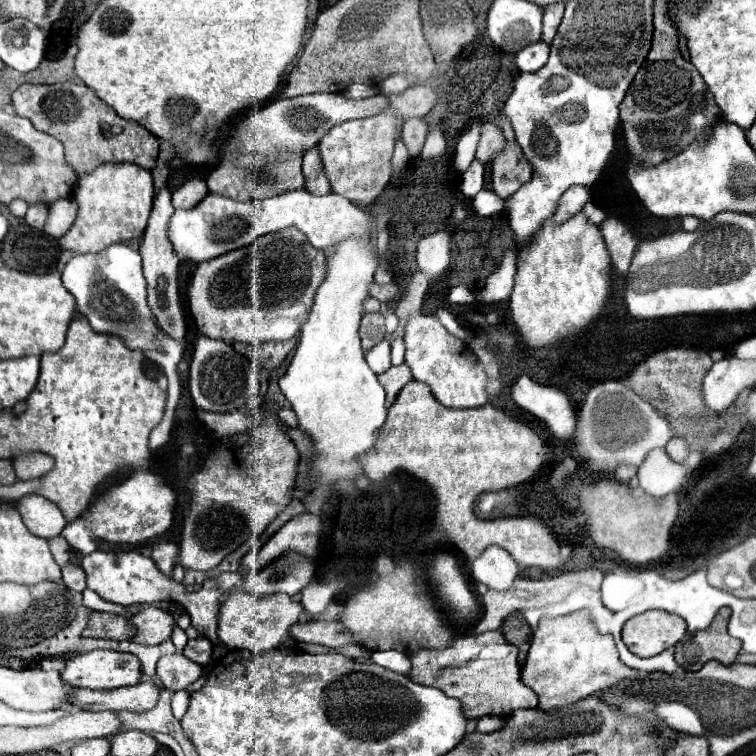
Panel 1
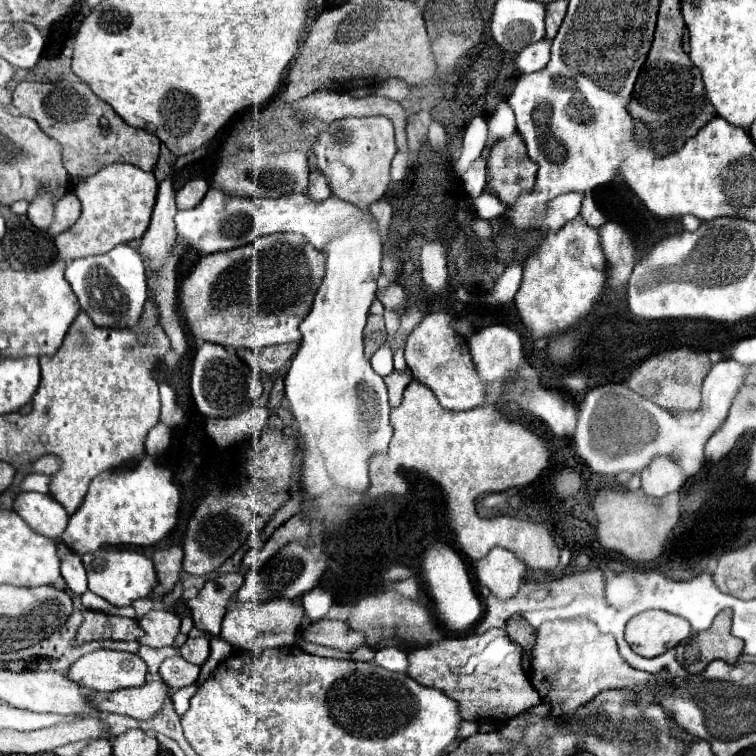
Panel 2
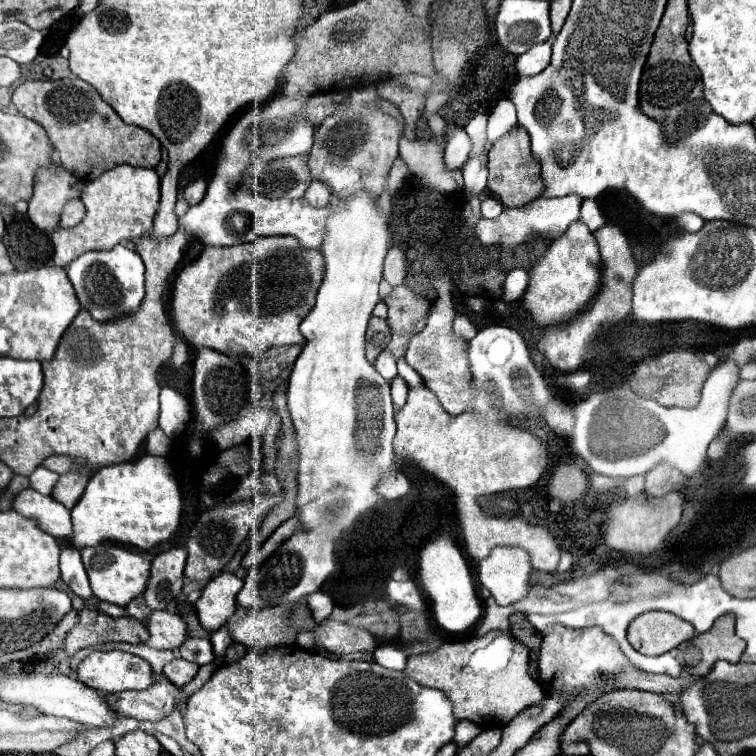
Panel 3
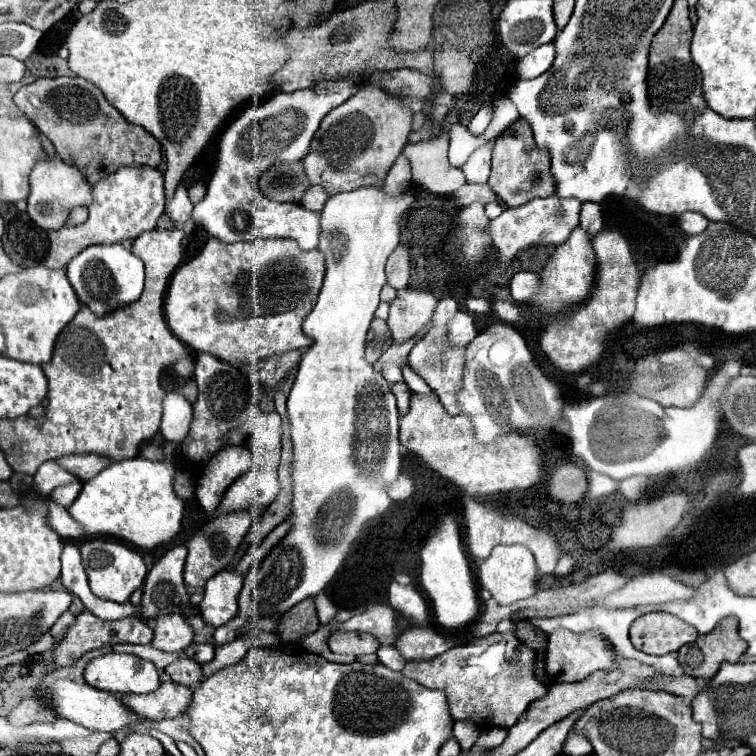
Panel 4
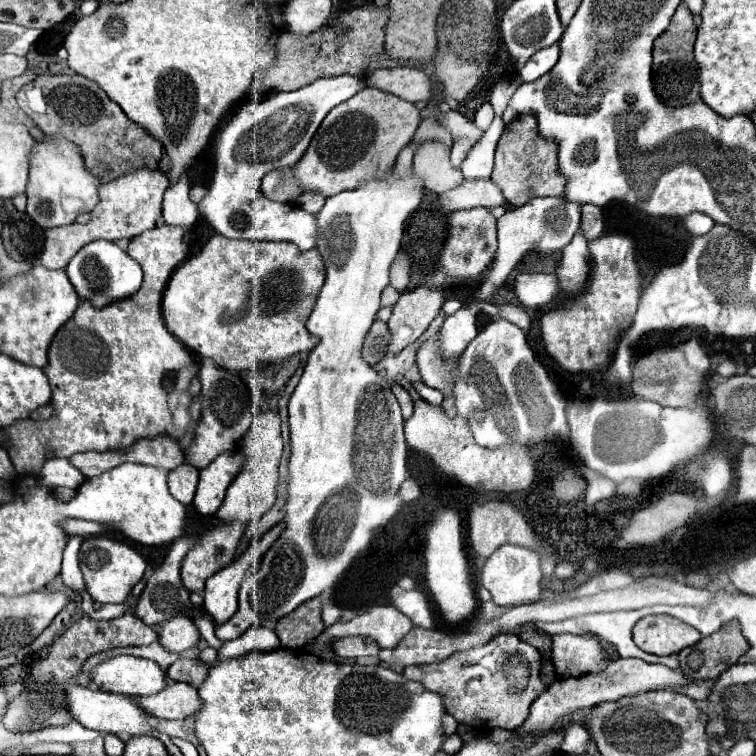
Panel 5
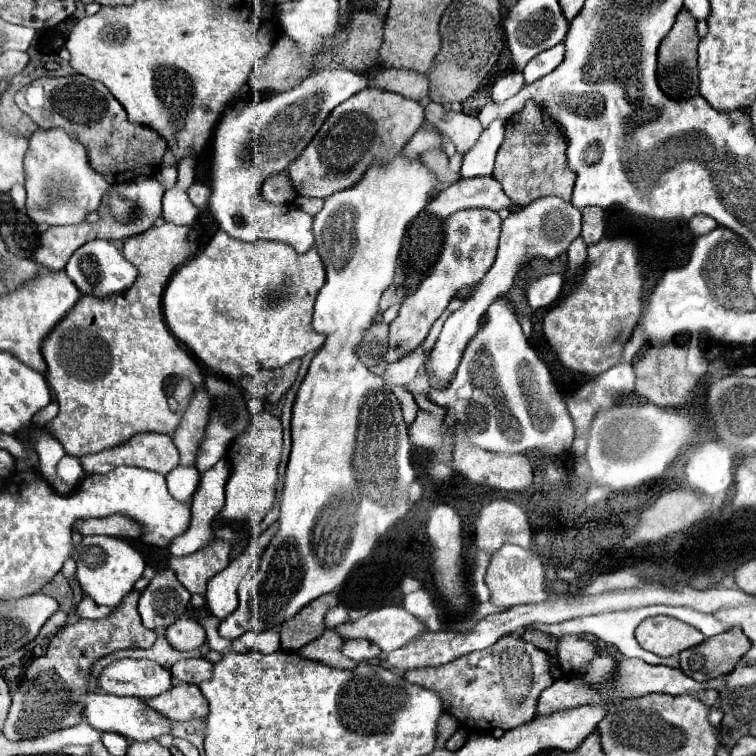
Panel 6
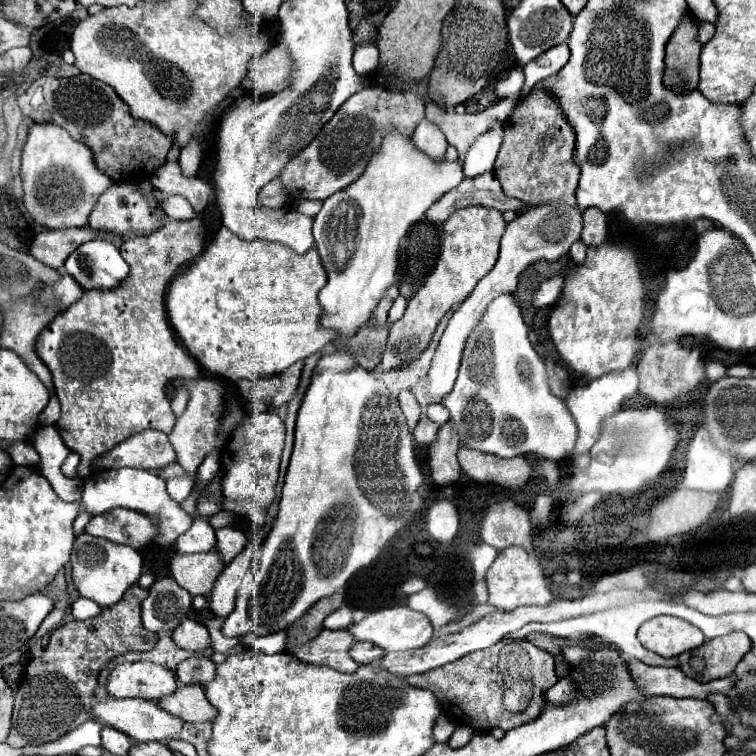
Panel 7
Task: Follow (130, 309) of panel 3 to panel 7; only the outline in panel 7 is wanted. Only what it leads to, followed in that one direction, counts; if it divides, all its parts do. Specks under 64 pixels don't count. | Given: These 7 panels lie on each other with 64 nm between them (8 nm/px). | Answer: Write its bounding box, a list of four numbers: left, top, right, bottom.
[64,238,130,290]

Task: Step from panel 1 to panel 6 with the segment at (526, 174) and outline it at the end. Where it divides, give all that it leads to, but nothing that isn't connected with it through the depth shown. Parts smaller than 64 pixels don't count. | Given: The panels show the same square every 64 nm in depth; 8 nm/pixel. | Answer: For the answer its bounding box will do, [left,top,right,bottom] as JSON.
[494,102,574,202]

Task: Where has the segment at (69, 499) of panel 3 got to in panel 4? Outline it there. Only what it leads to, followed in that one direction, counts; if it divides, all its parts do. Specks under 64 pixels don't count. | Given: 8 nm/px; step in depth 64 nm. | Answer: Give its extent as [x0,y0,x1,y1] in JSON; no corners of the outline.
[52,480,82,508]

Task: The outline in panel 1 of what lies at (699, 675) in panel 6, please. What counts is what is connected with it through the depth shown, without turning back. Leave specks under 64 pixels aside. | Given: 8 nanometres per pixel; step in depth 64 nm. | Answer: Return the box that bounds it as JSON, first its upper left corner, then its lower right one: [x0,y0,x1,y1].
[676,608,740,670]

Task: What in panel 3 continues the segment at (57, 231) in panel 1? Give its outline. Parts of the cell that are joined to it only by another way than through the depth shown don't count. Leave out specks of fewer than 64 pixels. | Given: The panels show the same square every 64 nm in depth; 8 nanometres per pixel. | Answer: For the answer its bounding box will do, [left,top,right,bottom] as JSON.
[60,200,84,228]

